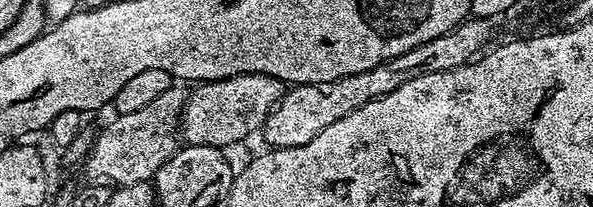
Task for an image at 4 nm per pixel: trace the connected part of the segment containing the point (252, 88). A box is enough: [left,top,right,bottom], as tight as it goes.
[181,74,285,149]

